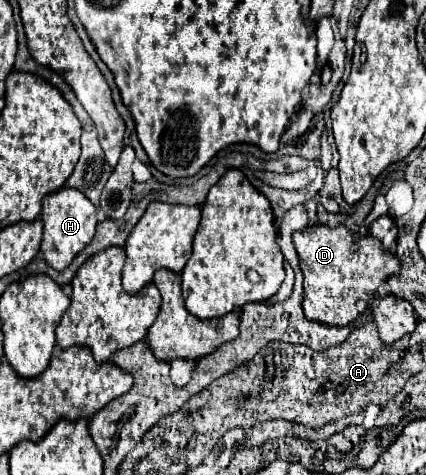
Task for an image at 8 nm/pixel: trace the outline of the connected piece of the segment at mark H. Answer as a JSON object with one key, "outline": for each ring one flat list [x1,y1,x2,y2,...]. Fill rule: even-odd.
{"outline":[[62,188,58,192,48,194,42,202,40,220,44,222,44,238,42,238,40,252,44,254,44,260,48,262,48,266,52,266,54,270,64,270,70,266,74,256,84,246,90,244,98,224,96,206,88,202,88,198,80,194,80,190,72,190,72,188]]}

